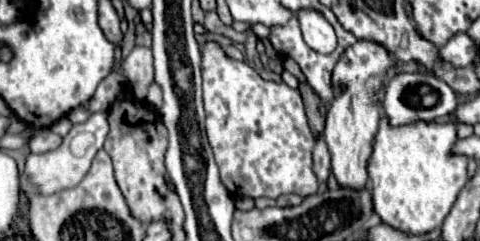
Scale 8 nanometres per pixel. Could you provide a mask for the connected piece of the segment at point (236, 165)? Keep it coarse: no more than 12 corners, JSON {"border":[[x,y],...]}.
{"border":[[201,46],[207,138],[231,196],[311,196],[299,90]]}

